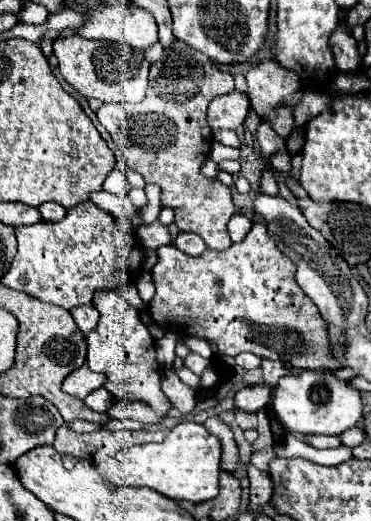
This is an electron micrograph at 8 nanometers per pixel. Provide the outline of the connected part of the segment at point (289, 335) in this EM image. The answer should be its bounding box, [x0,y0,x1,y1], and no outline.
[149,222,343,370]

